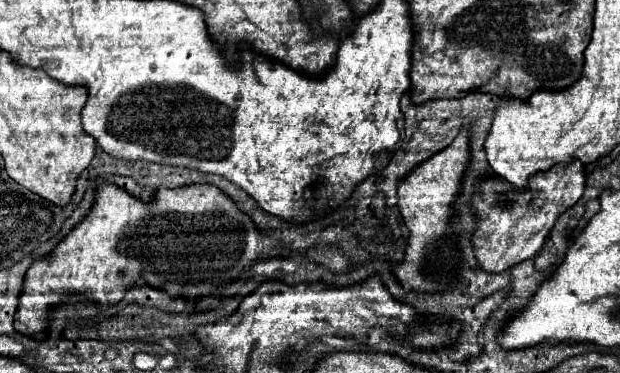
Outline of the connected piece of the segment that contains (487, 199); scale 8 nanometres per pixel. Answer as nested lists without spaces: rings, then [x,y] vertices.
[[[580,161],[562,163],[544,173],[544,189],[538,193],[536,203],[530,191],[520,191],[500,177],[486,177],[480,185],[480,199],[474,197],[472,205],[478,211],[478,229],[474,235],[474,253],[484,271],[502,273],[534,257],[552,231],[556,219],[570,209],[584,193],[584,165]]]

